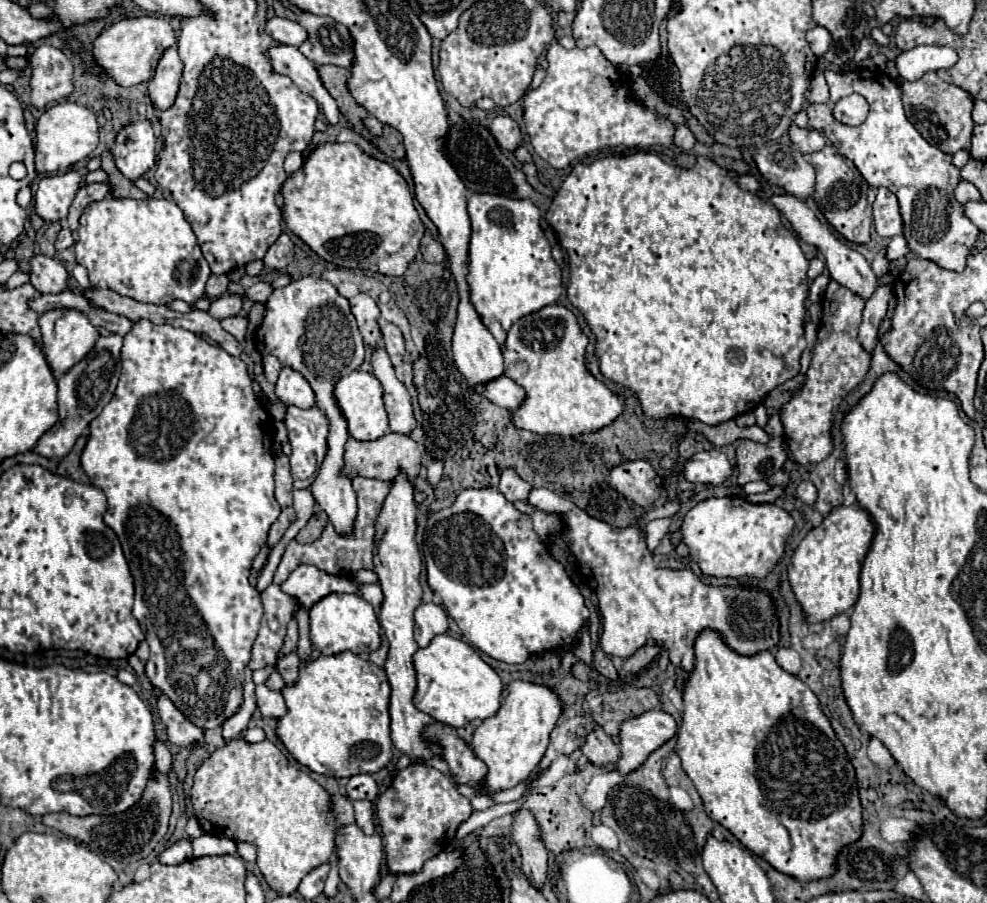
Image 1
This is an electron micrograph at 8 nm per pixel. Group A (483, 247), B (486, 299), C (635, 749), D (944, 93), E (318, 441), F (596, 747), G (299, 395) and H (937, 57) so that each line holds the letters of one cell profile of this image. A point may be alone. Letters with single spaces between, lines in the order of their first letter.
A B
C
D
E
F
G
H

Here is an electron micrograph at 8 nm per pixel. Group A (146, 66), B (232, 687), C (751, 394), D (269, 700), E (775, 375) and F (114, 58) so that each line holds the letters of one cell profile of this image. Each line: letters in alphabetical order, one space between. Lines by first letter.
A F
B
C E
D

